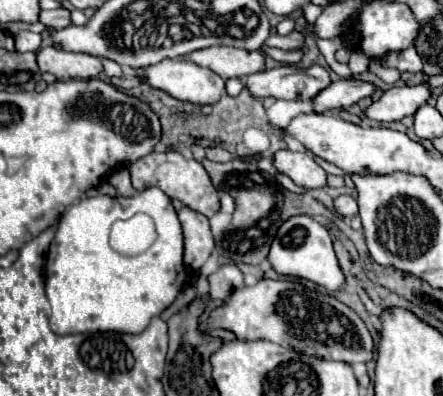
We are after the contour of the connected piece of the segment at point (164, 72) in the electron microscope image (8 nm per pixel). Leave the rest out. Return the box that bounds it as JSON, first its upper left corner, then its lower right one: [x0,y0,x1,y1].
[136,58,224,104]

